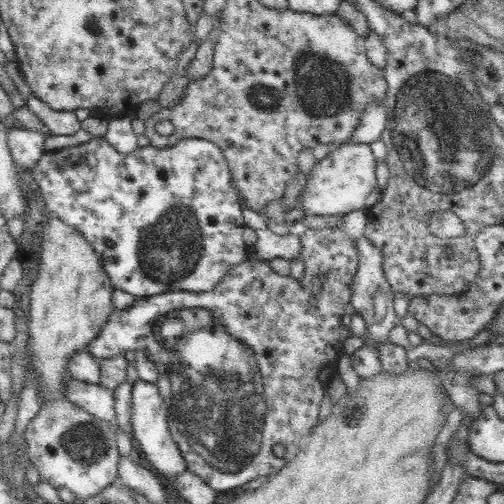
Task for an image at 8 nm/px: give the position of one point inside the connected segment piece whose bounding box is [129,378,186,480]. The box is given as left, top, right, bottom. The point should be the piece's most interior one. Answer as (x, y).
(150, 427)

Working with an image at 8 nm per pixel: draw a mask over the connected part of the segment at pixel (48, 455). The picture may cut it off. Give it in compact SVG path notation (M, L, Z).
M62 398L46 399L40 412L32 419L24 432L27 443L27 459L35 465L39 472L38 480L52 484L56 489L65 486L76 492L78 499L100 492L116 477L119 458L114 421L102 420L83 408Z

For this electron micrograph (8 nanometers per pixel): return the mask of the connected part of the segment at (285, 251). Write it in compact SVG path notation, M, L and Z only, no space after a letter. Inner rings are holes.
M269 228L258 229L257 239L252 244L251 251L256 258L272 260L273 258L292 258L301 255L300 239L292 232L272 232Z

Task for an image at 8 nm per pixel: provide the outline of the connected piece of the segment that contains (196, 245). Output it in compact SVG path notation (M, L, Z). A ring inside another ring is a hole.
M190 137L180 140L171 147L161 149L152 144L143 147L137 146L130 154L122 154L105 138L91 138L79 145L64 147L54 150L52 153L44 153L38 160L38 164L32 169L32 173L34 173L36 181L40 183L49 212L60 215L68 222L79 226L103 258L104 267L106 267L114 287L133 294L135 298L150 298L174 290L208 292L223 277L230 265L247 259L249 248L243 237L245 223L242 210L244 206L232 186L232 173L223 150L209 140Z

